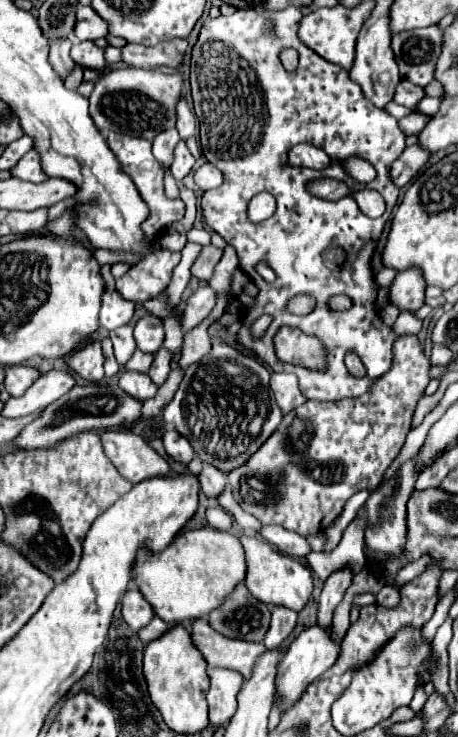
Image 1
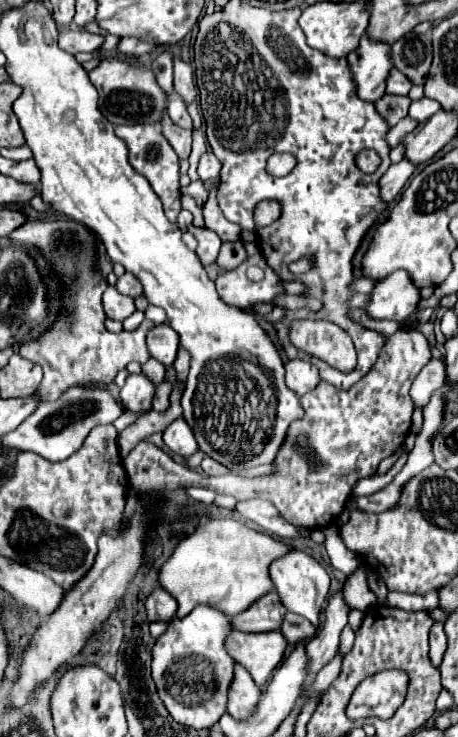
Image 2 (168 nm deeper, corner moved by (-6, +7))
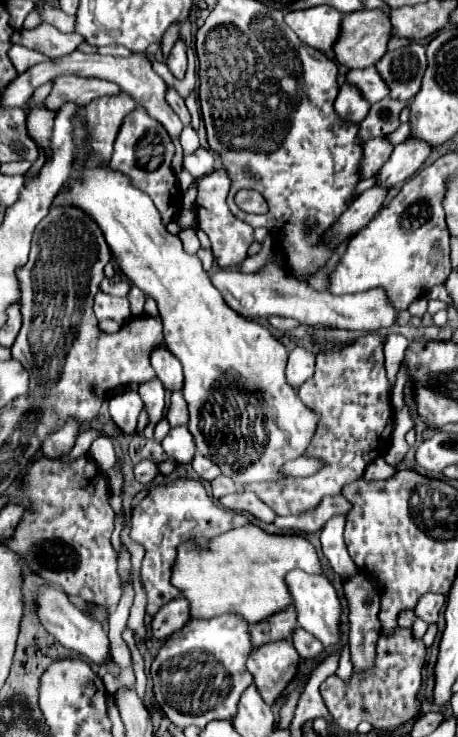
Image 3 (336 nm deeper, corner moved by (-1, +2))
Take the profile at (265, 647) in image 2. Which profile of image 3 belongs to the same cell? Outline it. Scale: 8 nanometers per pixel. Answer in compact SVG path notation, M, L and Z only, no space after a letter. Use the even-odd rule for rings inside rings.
M284 639L252 649L246 667L254 677L258 693L268 705L272 705L296 675L298 663L300 655L296 653L292 641Z

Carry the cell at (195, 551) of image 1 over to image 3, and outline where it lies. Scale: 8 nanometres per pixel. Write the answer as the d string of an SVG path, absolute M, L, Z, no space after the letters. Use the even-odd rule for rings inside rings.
M242 525L216 535L206 545L198 545L196 541L180 545L172 569L172 585L188 599L190 613L196 619L236 613L248 623L258 623L292 603L284 583L288 569L322 573L316 551L304 537L270 535L256 525Z

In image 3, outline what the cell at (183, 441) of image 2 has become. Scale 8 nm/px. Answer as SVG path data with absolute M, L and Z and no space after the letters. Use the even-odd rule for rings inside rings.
M172 427L162 441L162 447L166 455L178 463L192 463L196 451L194 439L186 427Z

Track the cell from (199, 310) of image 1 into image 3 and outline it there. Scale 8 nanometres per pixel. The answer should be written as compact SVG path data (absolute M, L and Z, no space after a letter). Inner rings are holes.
M272 257L256 273L218 271L210 279L214 287L222 293L224 301L246 319L280 315L280 317L292 317L306 325L320 323L320 325L332 325L336 329L378 331L396 325L398 317L398 309L388 301L384 289L370 289L354 295L332 295L328 291L320 293L312 289L308 283L288 275L280 265L276 265Z

